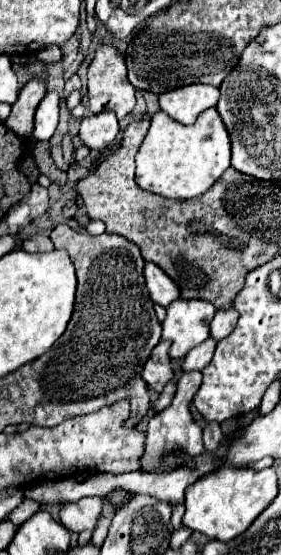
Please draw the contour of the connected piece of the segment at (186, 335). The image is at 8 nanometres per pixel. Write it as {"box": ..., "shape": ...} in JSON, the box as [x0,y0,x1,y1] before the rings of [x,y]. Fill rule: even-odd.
{"box":[163,299,215,359],"shape":[[[177,299],[167,307],[163,325],[163,339],[171,341],[169,355],[183,359],[193,347],[209,337],[209,323],[215,307],[203,299]]]}

